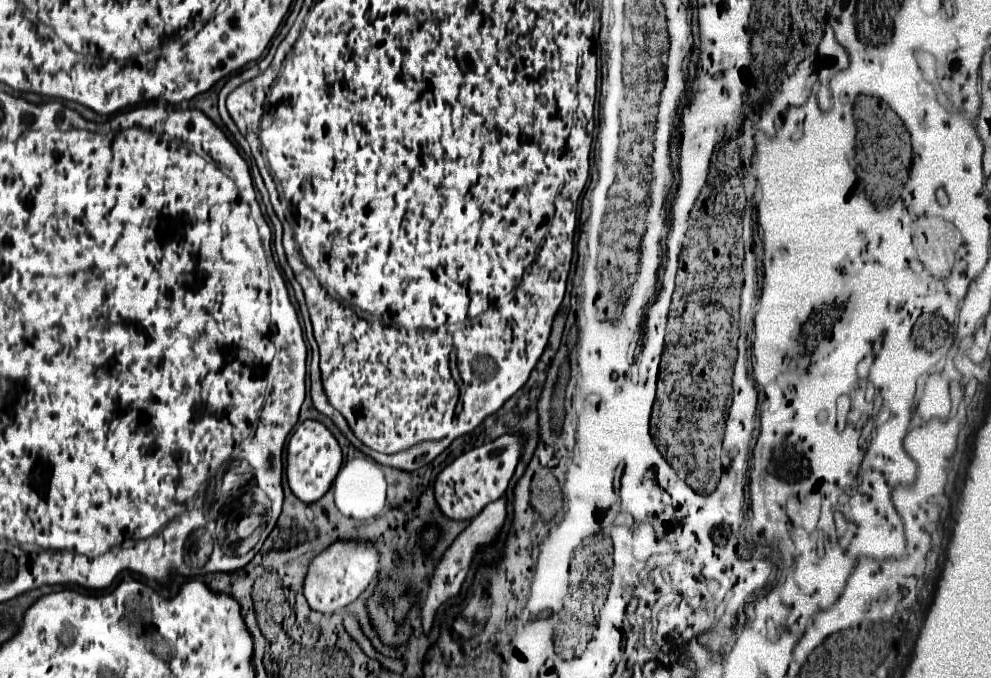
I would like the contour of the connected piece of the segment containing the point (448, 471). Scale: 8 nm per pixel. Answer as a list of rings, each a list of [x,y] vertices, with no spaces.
[[[506,434],[488,444],[472,448],[448,464],[434,482],[434,498],[440,512],[452,520],[472,520],[478,516],[478,512],[482,512],[486,504],[502,498],[520,460],[522,442],[524,438]]]

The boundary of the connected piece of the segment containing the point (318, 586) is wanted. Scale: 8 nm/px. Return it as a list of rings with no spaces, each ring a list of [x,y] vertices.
[[[342,540],[342,542],[330,544],[310,562],[310,568],[304,580],[304,596],[310,608],[324,614],[342,612],[366,590],[370,580],[376,576],[378,560],[380,560],[380,554],[372,542]]]

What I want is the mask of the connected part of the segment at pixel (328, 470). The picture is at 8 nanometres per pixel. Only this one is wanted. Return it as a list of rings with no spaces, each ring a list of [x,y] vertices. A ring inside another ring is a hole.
[[[304,420],[292,434],[286,456],[286,478],[294,496],[304,504],[320,500],[322,494],[326,494],[328,488],[332,486],[332,480],[336,478],[340,464],[342,464],[342,450],[332,432],[316,420]]]

